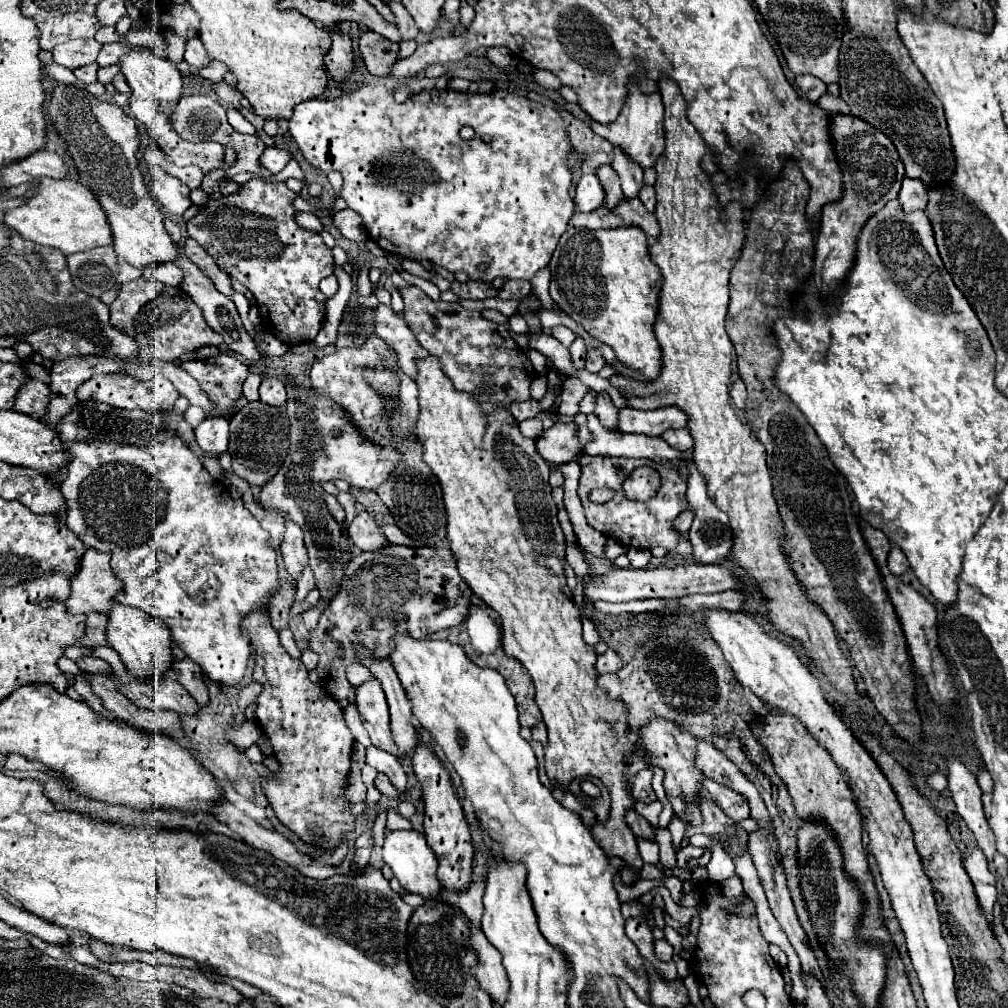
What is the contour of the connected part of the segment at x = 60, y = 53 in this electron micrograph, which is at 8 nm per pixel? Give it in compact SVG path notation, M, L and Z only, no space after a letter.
M91 38L91 40L67 40L63 44L57 44L51 54L53 60L69 70L93 64L97 60L97 54L101 50L101 44Z

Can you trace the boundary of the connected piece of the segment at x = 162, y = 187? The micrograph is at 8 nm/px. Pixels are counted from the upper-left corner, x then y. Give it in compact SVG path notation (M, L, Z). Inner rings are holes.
M151 168L149 174L149 188L155 194L155 198L163 204L167 214L183 216L183 212L191 206L189 188L179 178L167 174L163 168Z

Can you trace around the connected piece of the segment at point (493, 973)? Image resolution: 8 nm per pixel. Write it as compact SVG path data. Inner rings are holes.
M471 926L471 940L467 942L479 956L479 966L473 970L481 988L499 1004L505 1002L507 998L507 990L509 990L509 980L505 976L505 968L501 964L501 954L497 952L497 948L493 948L493 944L489 944L489 940L485 938L485 934Z

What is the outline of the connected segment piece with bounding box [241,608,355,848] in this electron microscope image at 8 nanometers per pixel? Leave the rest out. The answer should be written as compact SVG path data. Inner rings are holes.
M255 608L253 612L249 612L249 616L245 616L241 624L241 630L255 648L255 670L251 678L263 684L263 692L257 698L257 724L269 736L275 750L275 758L281 762L281 772L277 774L277 780L263 778L263 792L269 798L283 826L297 832L301 840L309 844L323 844L325 848L335 848L345 836L343 832L353 830L355 820L355 816L347 808L347 800L339 794L347 784L353 750L353 734L345 724L343 710L337 702L333 702L327 692L323 692L321 686L309 682L307 668L303 666L303 662L297 662L287 654L287 650L279 642L279 632L271 626L271 618L265 608Z

